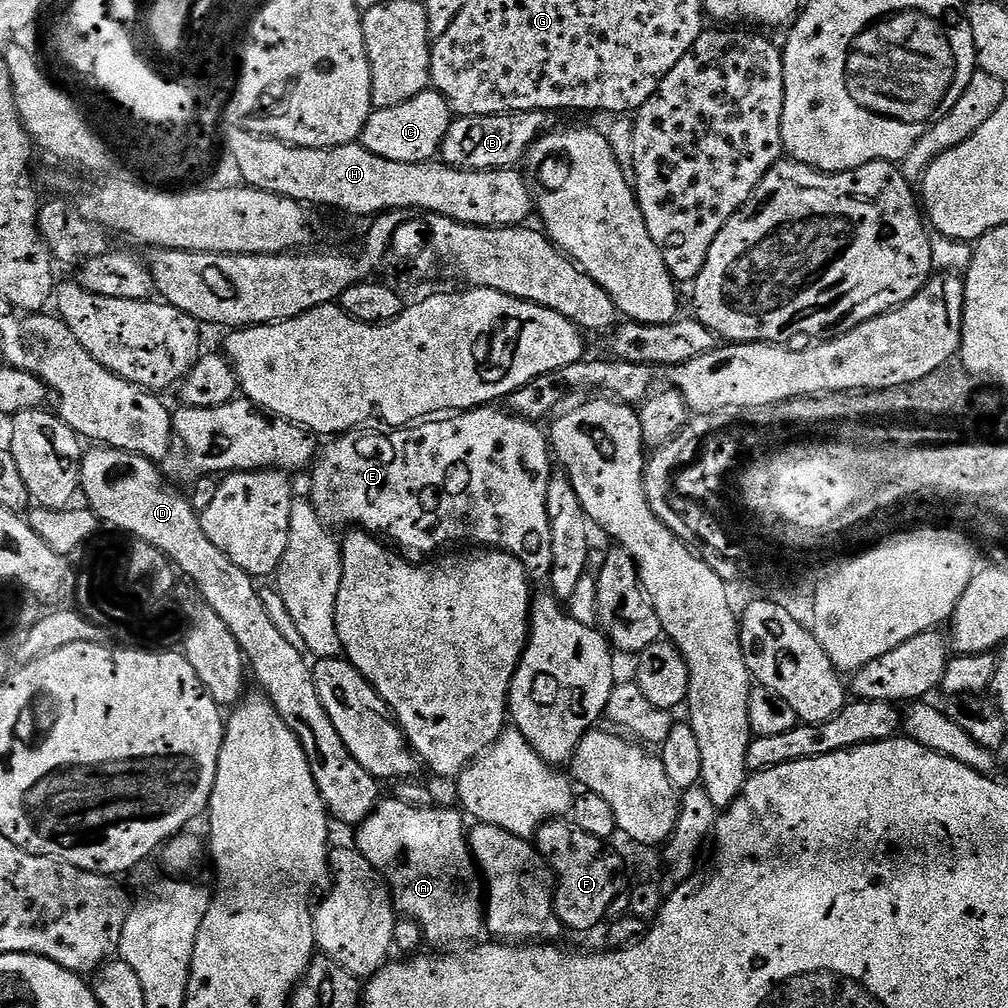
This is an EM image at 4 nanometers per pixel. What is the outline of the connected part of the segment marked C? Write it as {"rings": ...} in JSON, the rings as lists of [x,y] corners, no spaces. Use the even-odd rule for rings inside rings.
{"rings":[[[429,90],[402,102],[402,106],[386,106],[372,111],[359,138],[370,154],[386,158],[390,162],[427,164],[440,156],[440,147],[450,130],[454,113],[441,92]]]}

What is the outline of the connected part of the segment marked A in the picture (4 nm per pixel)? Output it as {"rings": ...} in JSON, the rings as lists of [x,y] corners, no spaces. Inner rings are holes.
{"rings":[[[397,798],[381,799],[370,818],[366,818],[363,824],[355,829],[354,847],[364,855],[366,862],[370,862],[370,866],[374,866],[374,870],[378,870],[388,881],[397,913],[413,920],[421,928],[423,939],[428,944],[432,943],[436,950],[448,950],[451,949],[448,948],[451,944],[467,945],[475,941],[475,936],[480,931],[485,931],[486,904],[482,899],[482,880],[478,875],[476,859],[472,857],[472,848],[468,845],[468,832],[466,827],[464,828],[465,817],[455,807],[438,807],[416,807],[404,804]]]}

